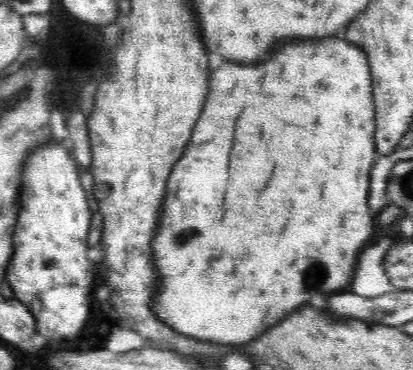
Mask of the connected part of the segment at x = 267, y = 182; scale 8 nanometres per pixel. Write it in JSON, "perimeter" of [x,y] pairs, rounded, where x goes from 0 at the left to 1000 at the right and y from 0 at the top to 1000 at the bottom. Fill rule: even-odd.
{"perimeter":[[[818,103],[697,119],[659,141],[659,157],[649,157],[649,168],[634,168],[625,178],[576,178],[547,168],[533,189],[523,189],[508,205],[508,249],[494,281],[494,303],[472,335],[475,346],[462,362],[460,384],[436,438],[426,438],[426,449],[416,454],[387,568],[387,605],[368,643],[368,686],[373,686],[368,697],[378,735],[387,741],[383,789],[368,811],[368,838],[397,876],[475,919],[571,935],[625,914],[649,886],[673,876],[673,865],[692,859],[717,832],[751,816],[717,805],[760,805],[760,795],[770,789],[818,784],[850,762],[862,735],[867,686],[906,616],[906,595],[891,573],[891,503],[896,503],[891,486],[910,411],[906,405],[908,281],[896,270],[901,265],[896,249],[901,249],[901,205],[891,184],[891,157],[877,146],[872,130]]]}

